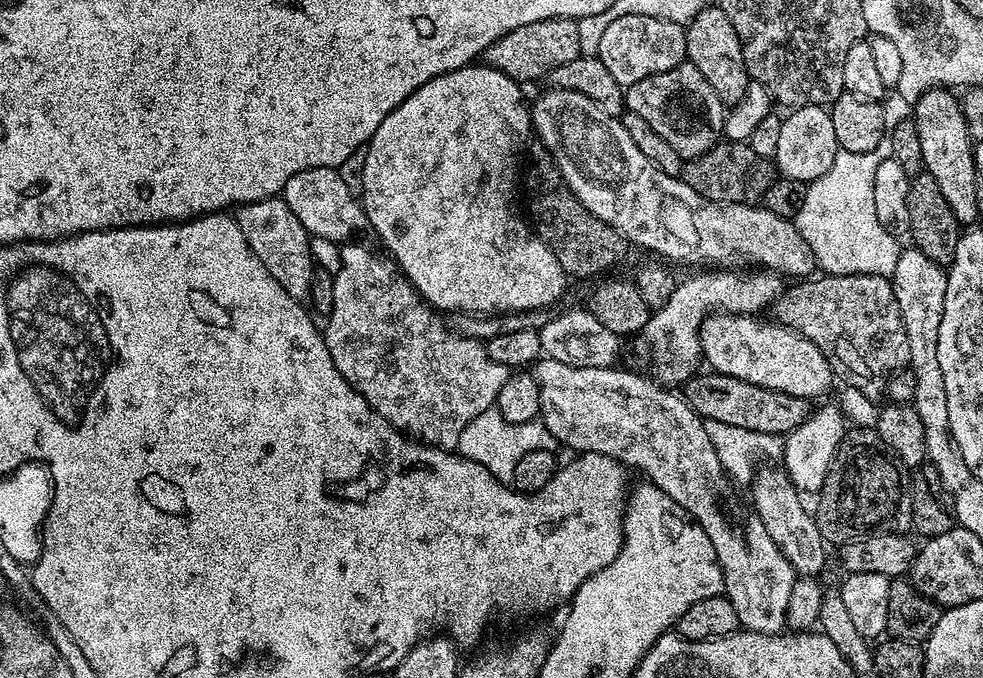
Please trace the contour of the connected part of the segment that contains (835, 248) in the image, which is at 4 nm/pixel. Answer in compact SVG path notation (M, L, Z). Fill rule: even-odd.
M885 138L879 148L854 154L853 152L837 151L830 170L822 174L822 178L811 181L806 190L806 202L802 202L802 210L798 210L794 221L798 234L810 246L816 259L817 269L824 274L874 274L875 276L892 277L894 266L898 266L898 258L902 244L895 240L893 233L878 222L878 214L874 210L874 174L878 174L878 166L884 160L892 159L892 141Z

